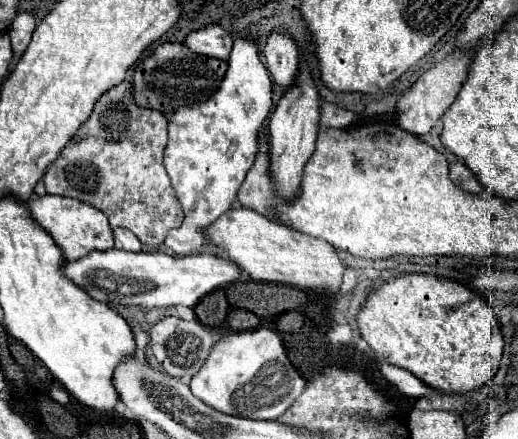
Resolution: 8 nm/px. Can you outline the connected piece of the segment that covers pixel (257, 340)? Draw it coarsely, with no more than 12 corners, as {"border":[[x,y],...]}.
{"border":[[272,328],[230,332],[212,346],[190,390],[218,412],[274,420],[306,382],[258,388],[286,346]]}

